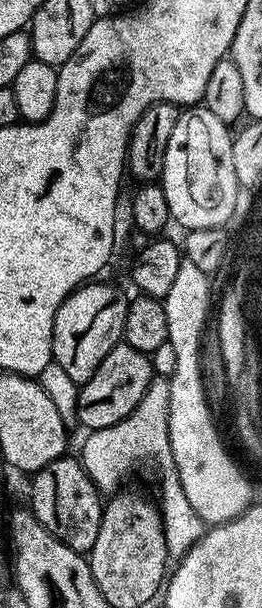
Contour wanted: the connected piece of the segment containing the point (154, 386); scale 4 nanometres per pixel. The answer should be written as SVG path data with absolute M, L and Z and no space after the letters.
M157 376L151 378L140 404L136 404L136 408L129 416L108 428L91 430L85 435L80 461L88 472L92 484L96 484L99 492L106 496L113 495L121 487L118 485L133 470L142 470L145 466L167 466L167 470L162 474L160 509L166 537L166 553L171 559L177 560L186 555L205 536L208 526L196 512L196 508L188 504L188 496L184 496L178 471L170 468L174 465L174 457L170 451L168 432L169 399L170 379Z

